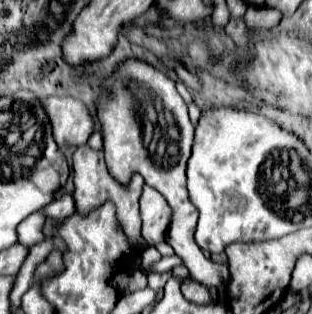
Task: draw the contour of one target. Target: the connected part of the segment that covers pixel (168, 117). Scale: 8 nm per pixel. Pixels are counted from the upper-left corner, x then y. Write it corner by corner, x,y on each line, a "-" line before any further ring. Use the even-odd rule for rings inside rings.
130,59
124,61
118,69
118,73
112,79
106,79
106,91
108,97
100,99
100,113
98,113
98,121
102,125
102,135
104,135
104,159
108,165
110,175
114,177
114,181
118,181
122,187
128,185
132,173
140,173
144,177
144,183
158,189
160,195
164,195
164,199
168,201
170,209
172,209
172,221
170,227
166,231
166,241
174,247
176,255
182,259
182,263
188,267
190,277
202,285
212,285
220,291
220,297
226,295
226,285
228,285
228,267
222,263
212,263
204,257
202,249
196,245
194,241
194,231
196,231
196,219
198,219
198,211
192,207
190,199
188,199
188,191
186,191
186,161
190,157
190,149
192,149
192,137
194,137
194,125
190,123
188,117
188,107
184,103
184,99
178,95
174,83
160,73
158,69
154,69
152,65
138,61
138,59

